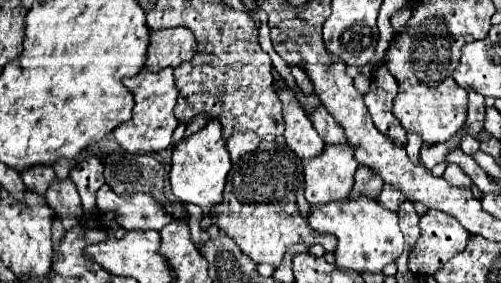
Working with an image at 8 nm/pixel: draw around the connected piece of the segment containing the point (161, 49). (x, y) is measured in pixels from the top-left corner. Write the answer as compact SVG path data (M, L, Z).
M174 27L150 35L144 71L162 71L190 61L196 53L196 39L188 27Z

